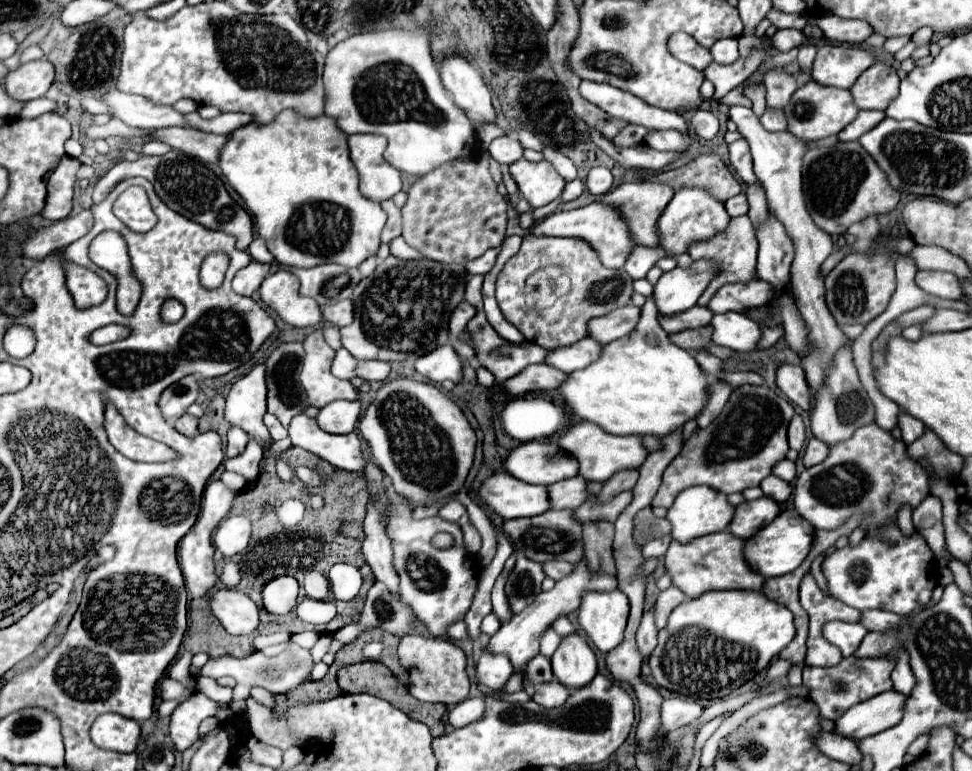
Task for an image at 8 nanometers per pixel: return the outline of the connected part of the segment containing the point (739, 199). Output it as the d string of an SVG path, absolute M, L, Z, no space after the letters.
M739 193L739 195L731 197L731 199L727 199L727 201L725 201L725 209L727 209L727 213L729 213L731 217L747 215L747 211L749 211L749 203L747 203L745 193Z

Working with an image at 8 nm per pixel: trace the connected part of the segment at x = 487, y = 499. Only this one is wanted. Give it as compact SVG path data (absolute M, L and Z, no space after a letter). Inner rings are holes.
M495 473L479 489L483 503L503 519L533 517L551 509L545 485L531 485L509 473Z

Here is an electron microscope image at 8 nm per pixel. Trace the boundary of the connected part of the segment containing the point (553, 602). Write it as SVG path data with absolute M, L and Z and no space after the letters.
M583 561L583 563L579 563L575 567L575 571L569 577L557 581L551 591L539 593L537 599L527 609L513 615L513 619L509 623L501 625L501 629L489 641L489 649L495 651L495 653L507 653L513 667L515 667L515 671L523 671L527 667L527 663L539 653L539 639L545 633L545 629L555 619L559 619L561 615L569 615L575 609L579 609L583 593L587 593L587 591L613 591L613 589L617 589L617 579L615 577L605 575L605 573L591 575L591 571L587 569L587 565Z

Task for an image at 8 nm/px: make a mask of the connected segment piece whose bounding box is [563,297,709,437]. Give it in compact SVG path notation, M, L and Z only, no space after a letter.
M647 297L647 303L643 305L643 315L637 323L637 327L625 335L623 339L605 345L603 355L585 367L583 371L575 371L569 375L569 379L563 385L563 395L567 401L567 407L573 415L597 423L607 433L613 435L655 435L665 437L673 431L681 429L689 419L695 419L709 399L709 379L695 361L695 355L691 355L685 349L675 347L669 341L669 335L659 329L657 323L657 305L653 297Z

